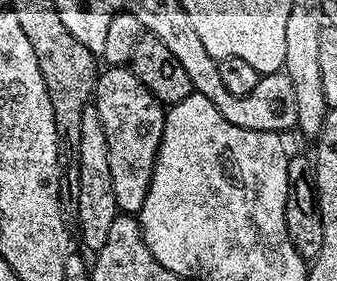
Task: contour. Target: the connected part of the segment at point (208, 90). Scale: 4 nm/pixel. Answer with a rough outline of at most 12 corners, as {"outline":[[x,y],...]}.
{"outline":[[218,67],[188,76],[234,126],[279,134],[296,126],[284,71],[265,73],[248,96],[229,93]]}

